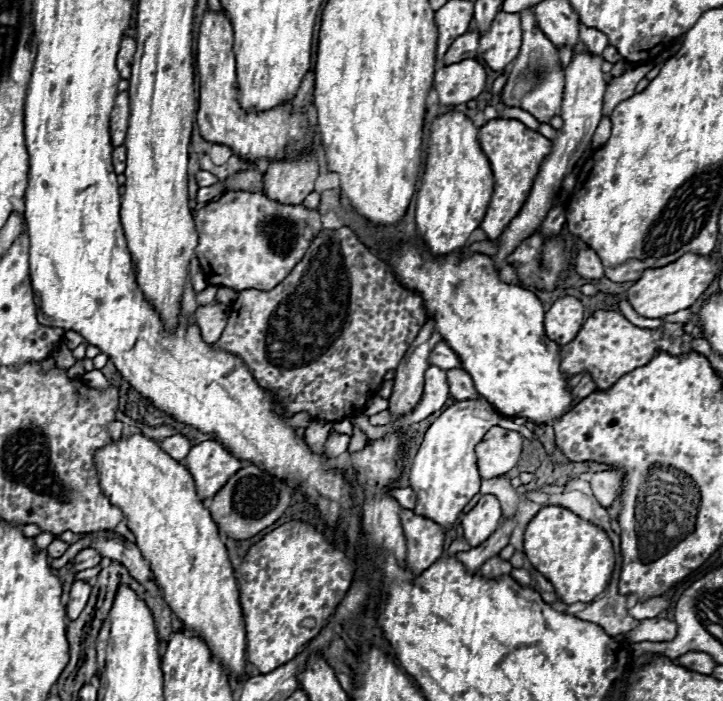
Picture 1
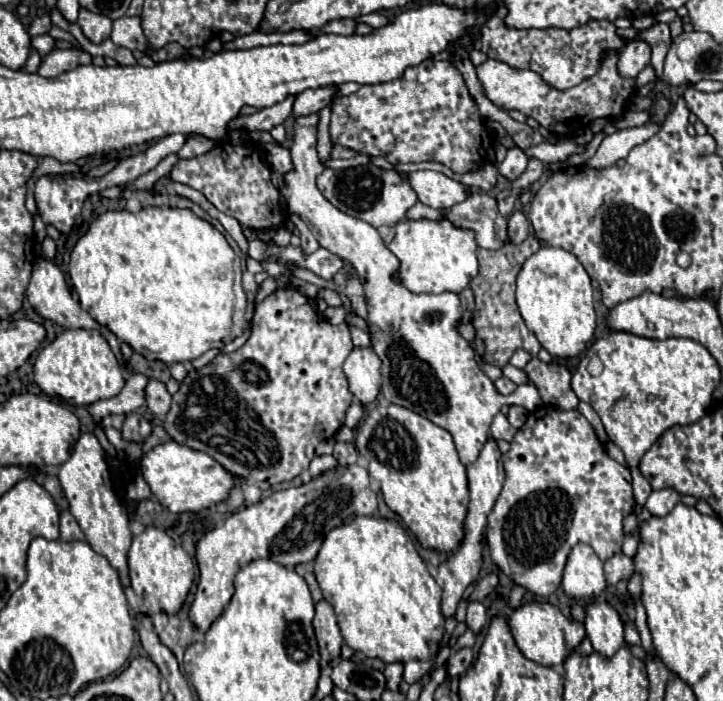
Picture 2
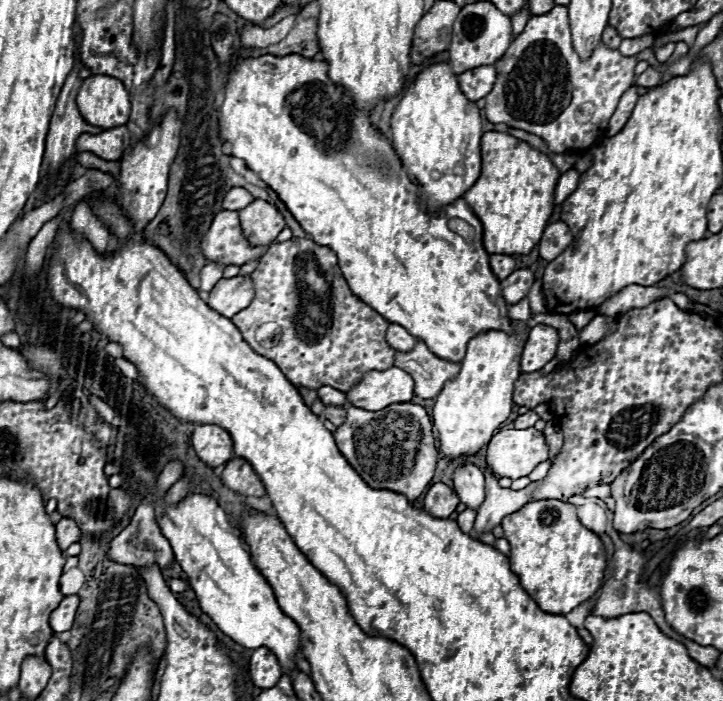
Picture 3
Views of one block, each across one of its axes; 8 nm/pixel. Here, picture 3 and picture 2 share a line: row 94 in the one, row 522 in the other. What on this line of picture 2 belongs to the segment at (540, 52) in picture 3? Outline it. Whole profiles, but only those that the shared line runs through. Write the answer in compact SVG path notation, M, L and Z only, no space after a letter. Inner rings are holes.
M540 406L530 412L526 424L516 430L510 450L502 454L502 462L506 480L494 508L488 514L486 542L494 564L514 584L520 584L538 596L552 594L560 586L566 558L578 542L590 544L600 560L620 552L624 542L622 520L634 510L632 476L626 466L606 454L590 422L578 410L566 412Z

